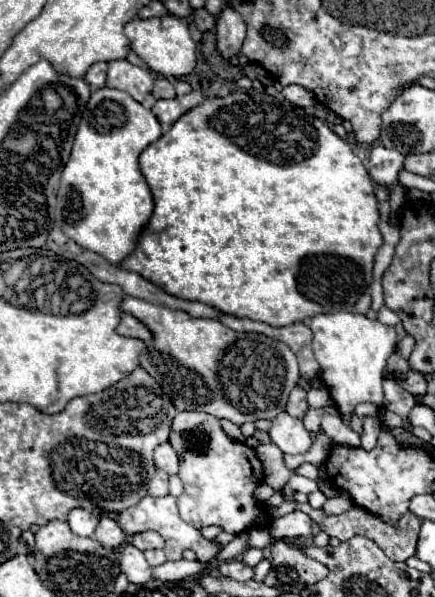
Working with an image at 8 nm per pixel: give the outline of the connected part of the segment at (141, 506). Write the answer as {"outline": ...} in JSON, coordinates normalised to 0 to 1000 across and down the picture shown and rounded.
{"outline":[[[333,831],[333,834],[324,834],[310,848],[283,854],[283,858],[269,864],[269,871],[274,871],[283,891],[297,894],[297,898],[320,894],[320,891],[333,891],[333,888],[356,888],[361,894],[370,894],[375,905],[379,905],[375,925],[379,925],[384,938],[416,938],[421,921],[439,918],[439,921],[453,928],[453,935],[457,935],[462,941],[485,941],[485,938],[508,925],[508,918],[513,918],[499,905],[471,901],[467,894],[457,894],[457,888],[453,888],[448,881],[439,881],[439,878],[430,878],[430,874],[416,871],[411,854],[407,854],[407,834],[402,834],[402,831],[375,831],[375,834]]]}

